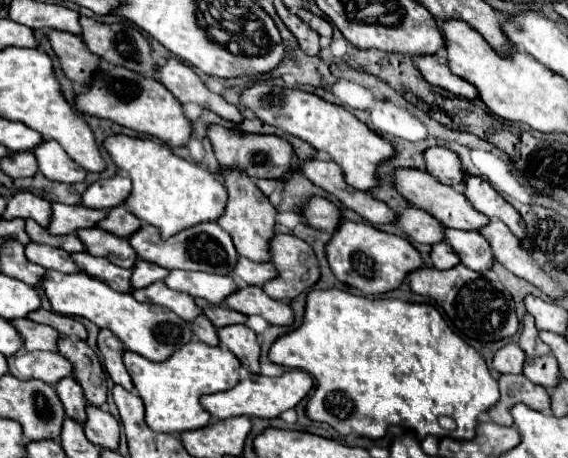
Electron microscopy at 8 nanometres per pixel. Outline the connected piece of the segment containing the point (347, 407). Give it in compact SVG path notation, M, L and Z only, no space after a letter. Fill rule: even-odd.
M311 290L307 294L307 310L305 310L305 322L281 336L273 346L271 346L271 352L269 352L269 358L271 362L275 364L281 364L285 368L299 368L299 370L305 370L309 372L315 382L317 382L317 388L313 392L313 396L309 398L309 404L307 404L307 416L311 420L317 420L317 422L325 422L329 426L333 426L341 436L347 436L351 432L357 432L355 428L359 426L359 436L363 438L371 438L371 440L379 440L387 434L387 428L393 426L393 424L399 424L401 428L409 430L409 432L415 432L415 438L417 440L423 440L425 436L433 434L435 438L455 438L455 440L473 440L475 438L475 428L477 428L477 418L479 414L487 412L489 408L493 408L497 402L499 402L499 388L497 388L497 382L493 380L485 360L481 358L481 354L471 348L465 340L461 340L449 326L447 322L443 320L441 312L431 306L431 304L409 304L409 302L401 302L401 300L393 300L393 298L379 298L379 300L369 300L369 298L363 298L363 296L353 296L349 292L343 292L343 290ZM439 416L449 416L455 420L457 428L453 432L449 430L443 430L437 422Z

